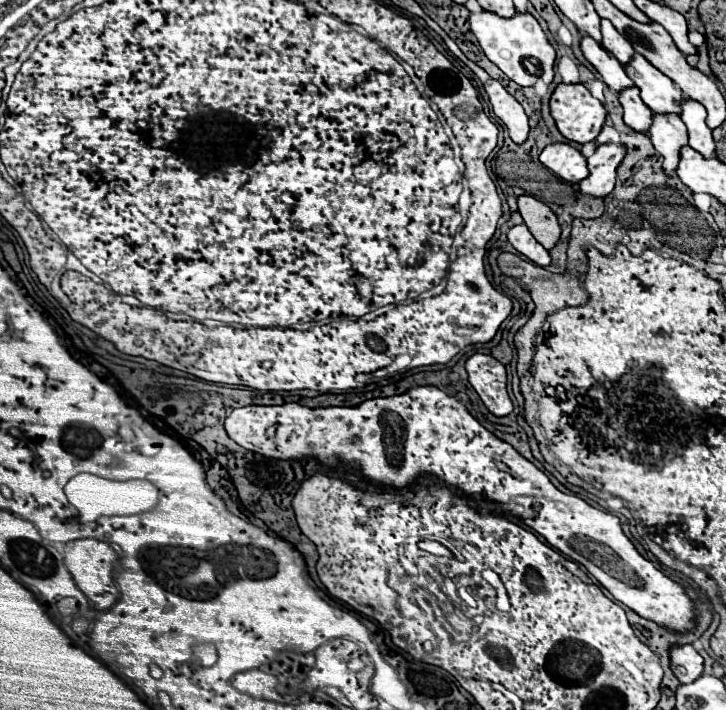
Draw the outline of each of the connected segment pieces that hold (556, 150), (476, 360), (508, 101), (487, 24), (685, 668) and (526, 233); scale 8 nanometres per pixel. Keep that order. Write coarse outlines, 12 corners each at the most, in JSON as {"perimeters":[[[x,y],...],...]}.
{"perimeters":[[[570,144],[546,146],[540,162],[570,184],[590,174]],[[490,354],[466,360],[468,380],[494,416],[514,406],[506,368]],[[466,64],[484,84],[490,104],[516,144],[528,140],[520,102],[480,66]],[[470,16],[488,60],[518,86],[554,80],[534,16]],[[690,644],[672,648],[672,670],[682,684],[702,676],[704,660]],[[526,224],[508,230],[510,244],[536,266],[550,266],[548,250]]]}

